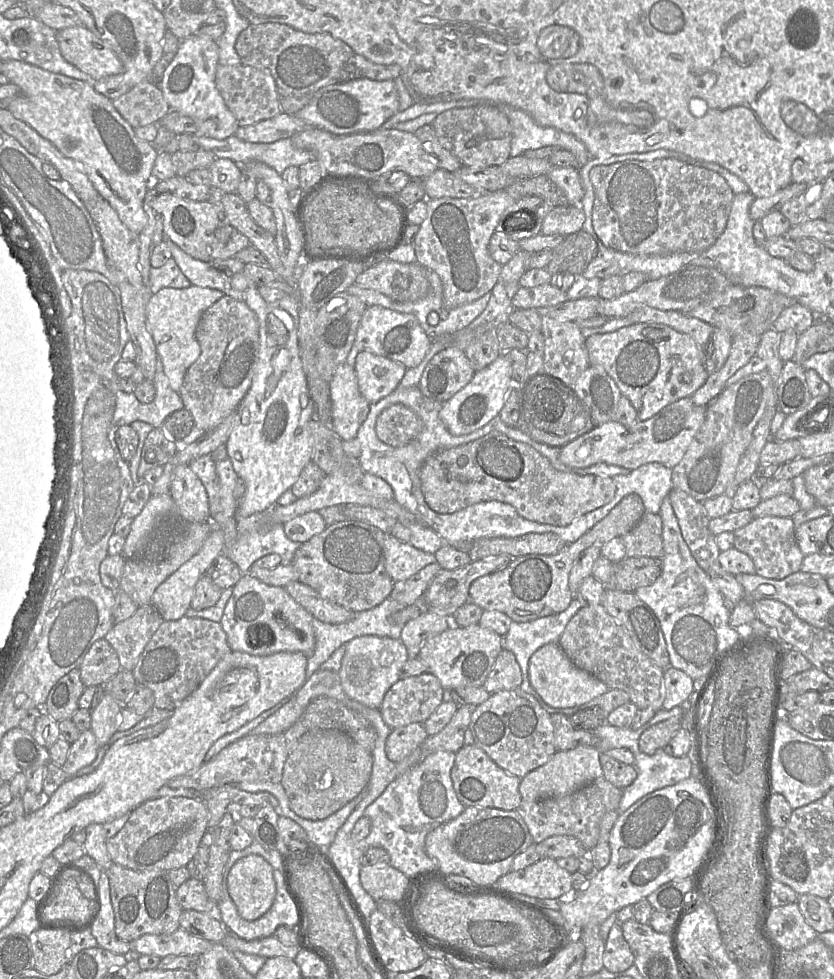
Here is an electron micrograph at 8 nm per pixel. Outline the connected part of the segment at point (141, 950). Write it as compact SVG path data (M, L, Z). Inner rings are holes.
M179 928L170 934L145 934L131 943L132 954L156 955L160 958L167 955L199 956L215 944L186 930Z

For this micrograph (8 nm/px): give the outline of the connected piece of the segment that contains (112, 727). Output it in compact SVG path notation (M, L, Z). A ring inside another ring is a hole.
M106 693L99 704L91 711L91 730L100 746L106 745L118 731L122 705Z

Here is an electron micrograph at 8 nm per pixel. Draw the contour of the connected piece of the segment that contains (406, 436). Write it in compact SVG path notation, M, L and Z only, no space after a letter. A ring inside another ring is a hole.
M393 404L376 420L377 437L393 447L408 444L421 432L423 423L418 415L403 404Z

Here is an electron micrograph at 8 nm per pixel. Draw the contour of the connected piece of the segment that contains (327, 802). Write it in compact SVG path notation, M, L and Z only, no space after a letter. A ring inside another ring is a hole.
M336 729L312 730L304 734L284 764L281 784L292 810L308 820L323 820L357 797L372 773L372 751Z

